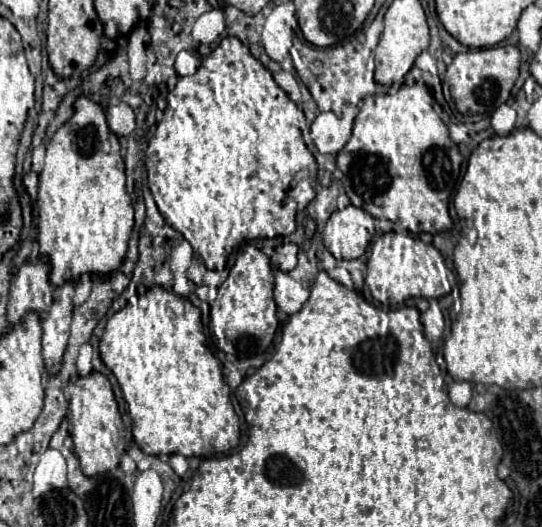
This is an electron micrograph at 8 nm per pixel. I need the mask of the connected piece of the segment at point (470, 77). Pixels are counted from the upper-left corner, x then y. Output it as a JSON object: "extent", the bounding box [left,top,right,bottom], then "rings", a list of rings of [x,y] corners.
{"extent":[447,46,521,114],"rings":[[[493,46],[479,52],[461,52],[447,66],[447,82],[451,88],[451,98],[461,114],[491,114],[497,106],[505,104],[515,80],[519,78],[521,54],[517,46]]]}

